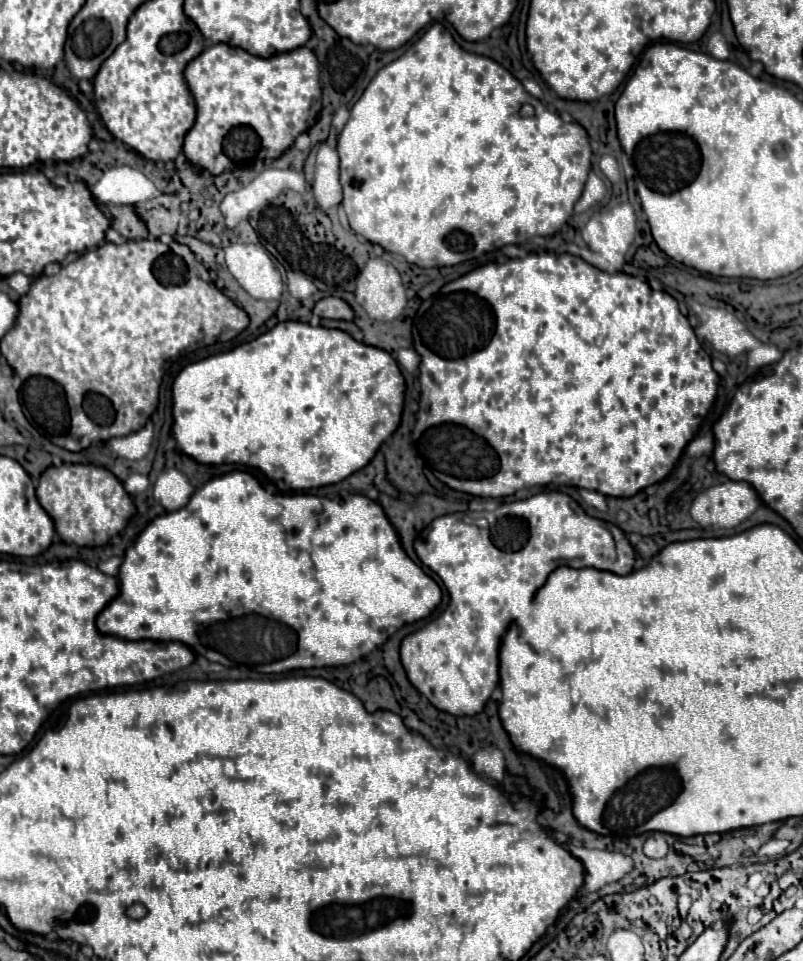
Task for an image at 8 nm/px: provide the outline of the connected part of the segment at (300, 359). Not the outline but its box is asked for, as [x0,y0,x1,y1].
[172,320,406,490]

